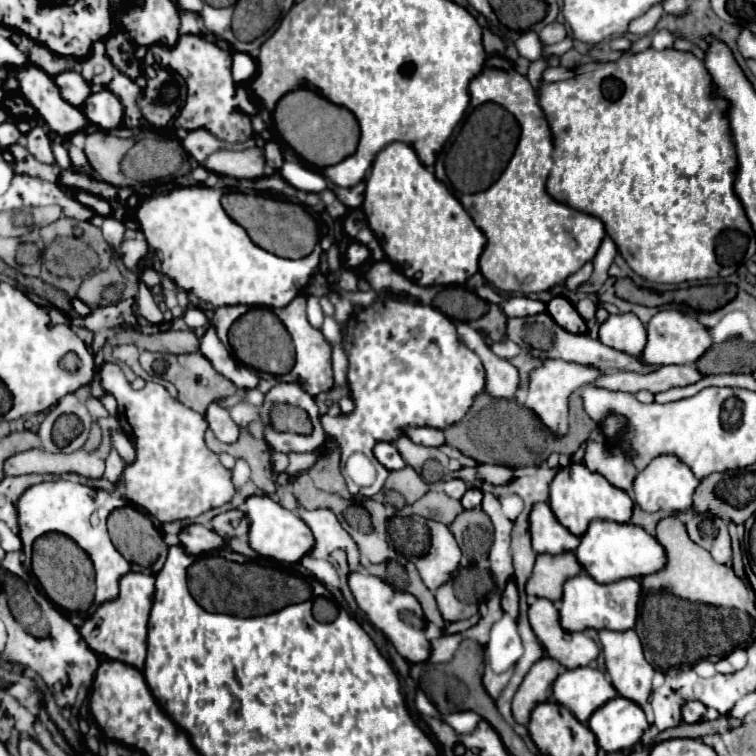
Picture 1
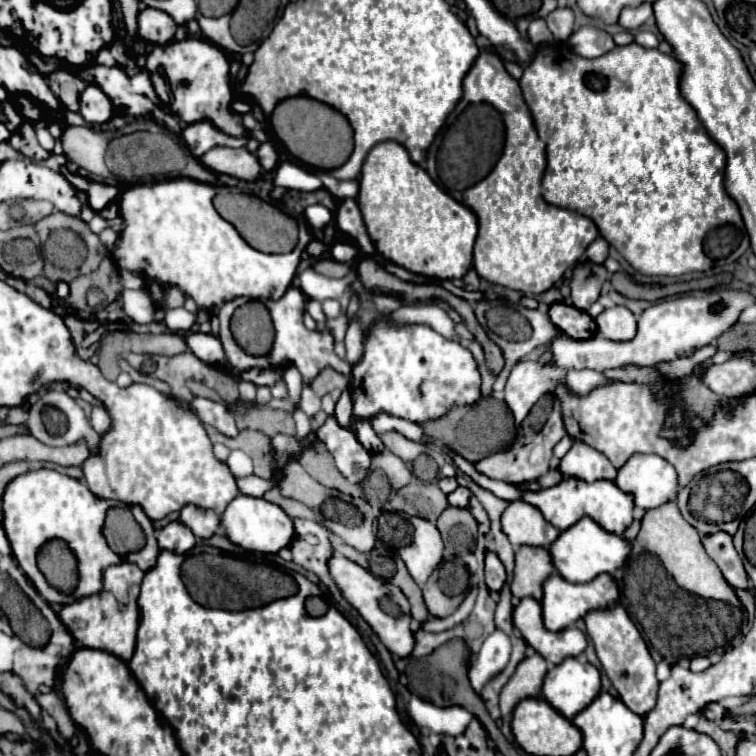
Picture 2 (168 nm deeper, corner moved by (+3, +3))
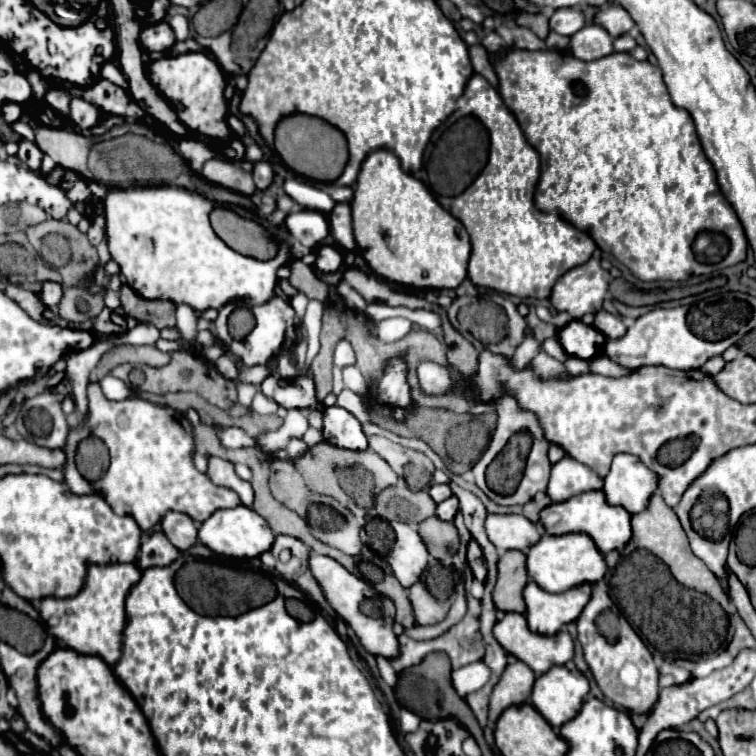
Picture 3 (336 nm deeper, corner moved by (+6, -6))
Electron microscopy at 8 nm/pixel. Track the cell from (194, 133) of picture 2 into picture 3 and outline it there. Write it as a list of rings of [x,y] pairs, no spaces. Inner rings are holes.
[[[182,139],[180,145],[178,145],[178,151],[190,163],[190,167],[196,173],[202,171],[202,163],[206,163],[212,157],[216,157],[216,153],[206,143],[196,141],[196,139]]]

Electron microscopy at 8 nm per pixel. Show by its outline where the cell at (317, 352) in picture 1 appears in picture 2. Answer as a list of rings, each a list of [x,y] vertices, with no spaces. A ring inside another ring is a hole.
[[[291,286],[291,288],[285,292],[285,296],[283,296],[281,300],[277,300],[277,302],[275,302],[275,300],[267,300],[265,304],[267,304],[267,308],[269,308],[269,312],[271,312],[273,326],[275,326],[275,344],[273,344],[271,354],[265,356],[265,358],[253,358],[253,356],[245,354],[245,352],[235,344],[235,340],[233,340],[233,336],[231,336],[231,332],[229,332],[227,320],[231,318],[233,310],[237,308],[237,300],[233,300],[233,302],[221,306],[219,312],[217,312],[217,318],[219,318],[219,324],[221,324],[221,328],[219,328],[219,340],[221,340],[221,344],[223,344],[223,348],[225,348],[227,362],[229,362],[229,366],[231,366],[235,372],[251,370],[251,368],[287,368],[287,366],[293,364],[293,366],[299,368],[299,372],[301,372],[305,384],[311,384],[311,380],[313,380],[323,368],[327,368],[327,366],[331,366],[333,370],[345,374],[345,376],[351,374],[351,368],[349,368],[349,366],[335,354],[335,350],[333,350],[333,342],[335,342],[335,340],[333,340],[331,330],[319,332],[319,330],[307,330],[307,328],[305,328],[305,324],[303,324],[305,296],[303,296],[303,292],[301,292],[299,288],[293,288],[293,286]]]

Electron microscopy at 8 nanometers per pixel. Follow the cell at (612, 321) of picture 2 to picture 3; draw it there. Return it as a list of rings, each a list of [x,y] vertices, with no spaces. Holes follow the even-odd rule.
[[[600,309],[594,315],[594,327],[598,331],[602,331],[608,339],[618,339],[618,337],[622,337],[626,333],[626,327],[620,321],[620,317],[616,317],[616,315],[612,315],[612,313],[604,311],[604,309]]]

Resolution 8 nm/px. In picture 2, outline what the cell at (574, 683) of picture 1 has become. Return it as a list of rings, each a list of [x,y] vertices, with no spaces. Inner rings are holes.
[[[567,658],[553,666],[543,682],[545,700],[567,720],[573,720],[601,692],[601,674],[593,664]]]

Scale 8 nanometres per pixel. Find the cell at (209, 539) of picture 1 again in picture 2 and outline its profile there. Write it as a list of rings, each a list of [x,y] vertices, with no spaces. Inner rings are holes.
[[[171,522],[159,532],[159,548],[161,550],[171,550],[175,554],[185,554],[197,544],[197,536],[187,528],[181,526],[181,522]]]

